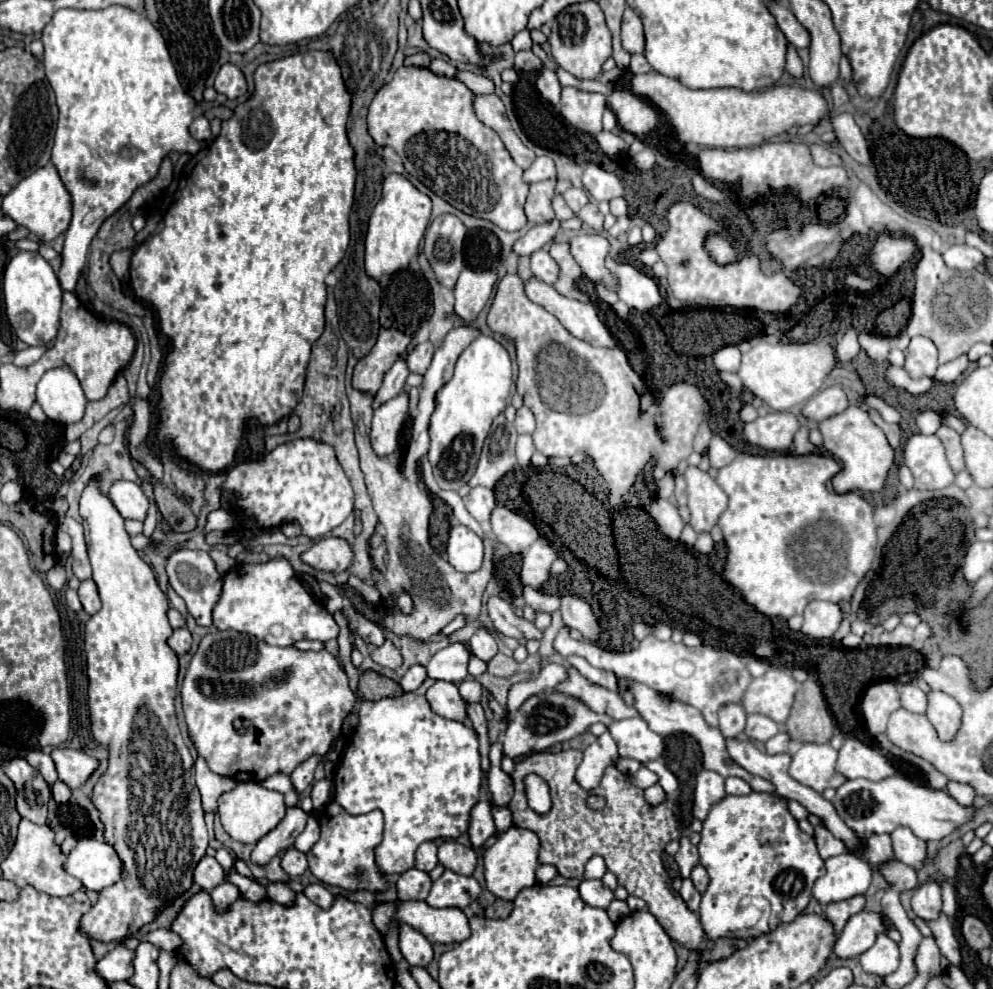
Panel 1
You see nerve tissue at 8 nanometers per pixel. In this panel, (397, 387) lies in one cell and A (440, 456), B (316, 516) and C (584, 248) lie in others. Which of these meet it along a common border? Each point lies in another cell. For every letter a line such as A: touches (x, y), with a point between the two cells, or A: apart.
A: apart
B: apart
C: apart

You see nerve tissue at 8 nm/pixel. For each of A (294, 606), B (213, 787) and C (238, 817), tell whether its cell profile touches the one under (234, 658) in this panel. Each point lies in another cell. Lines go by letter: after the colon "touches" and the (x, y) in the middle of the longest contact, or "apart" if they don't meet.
A: touches (256, 637)
B: touches (214, 772)
C: touches (250, 780)

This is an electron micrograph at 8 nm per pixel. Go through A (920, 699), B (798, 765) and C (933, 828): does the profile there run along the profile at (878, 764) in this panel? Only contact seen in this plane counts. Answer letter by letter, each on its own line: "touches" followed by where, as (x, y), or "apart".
A: apart
B: touches (839, 771)
C: touches (870, 779)

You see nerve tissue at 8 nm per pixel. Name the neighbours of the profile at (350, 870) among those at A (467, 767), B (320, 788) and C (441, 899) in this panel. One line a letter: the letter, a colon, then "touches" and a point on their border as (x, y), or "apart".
A: touches (382, 830)
B: touches (325, 806)
C: apart

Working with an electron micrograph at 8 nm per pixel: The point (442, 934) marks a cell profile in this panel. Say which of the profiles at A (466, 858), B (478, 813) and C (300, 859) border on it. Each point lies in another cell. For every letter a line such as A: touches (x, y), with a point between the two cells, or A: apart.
A: apart
B: apart
C: apart

